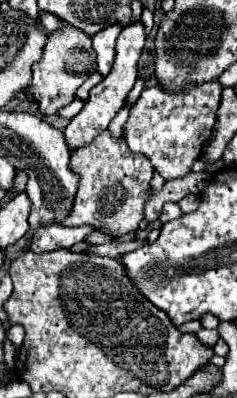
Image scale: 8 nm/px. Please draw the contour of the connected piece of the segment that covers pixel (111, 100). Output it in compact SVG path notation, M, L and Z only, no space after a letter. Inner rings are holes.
M135 22L131 26L125 26L121 36L117 38L117 56L115 56L115 62L113 62L113 68L109 72L109 76L105 76L105 80L101 84L97 84L95 88L91 88L89 92L89 100L85 102L83 110L69 120L67 128L63 130L65 132L65 138L67 138L67 144L71 150L77 150L77 148L83 148L85 144L91 144L103 130L107 130L109 122L115 118L115 114L119 112L119 108L125 104L127 100L127 94L131 92L133 84L135 84L135 78L137 78L137 62L141 58L141 52L143 52L143 46L145 46L145 30L143 30L143 24L141 22Z

